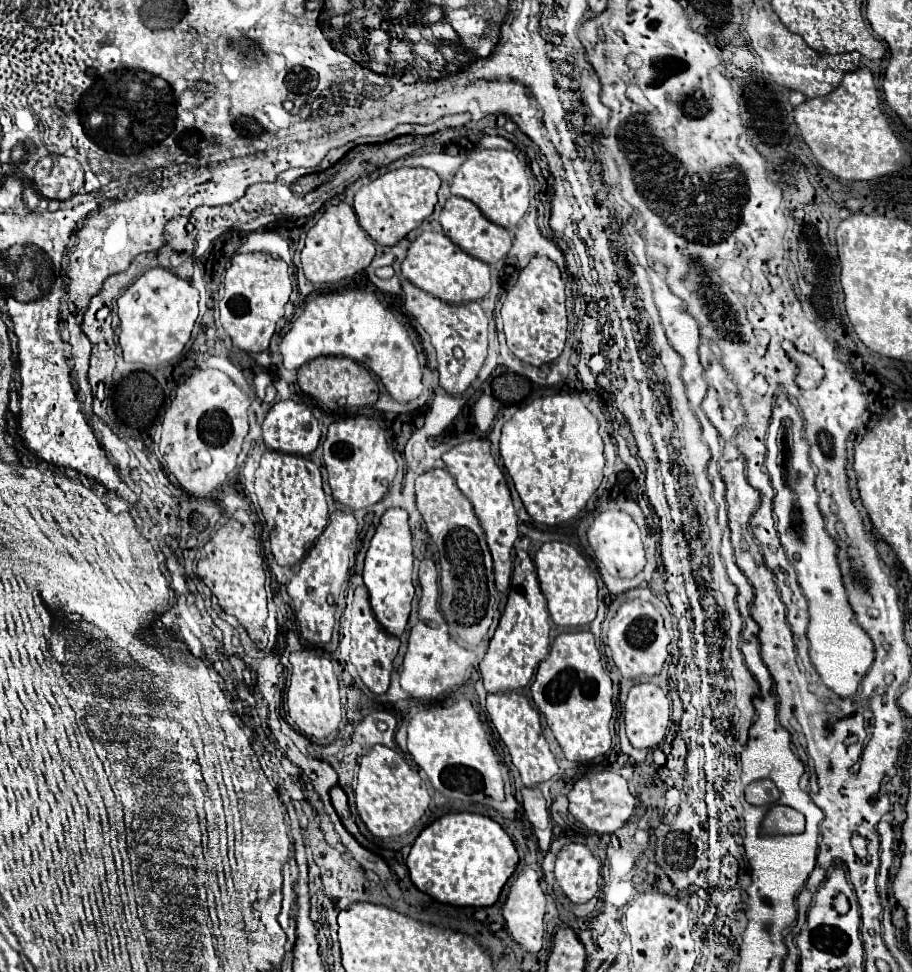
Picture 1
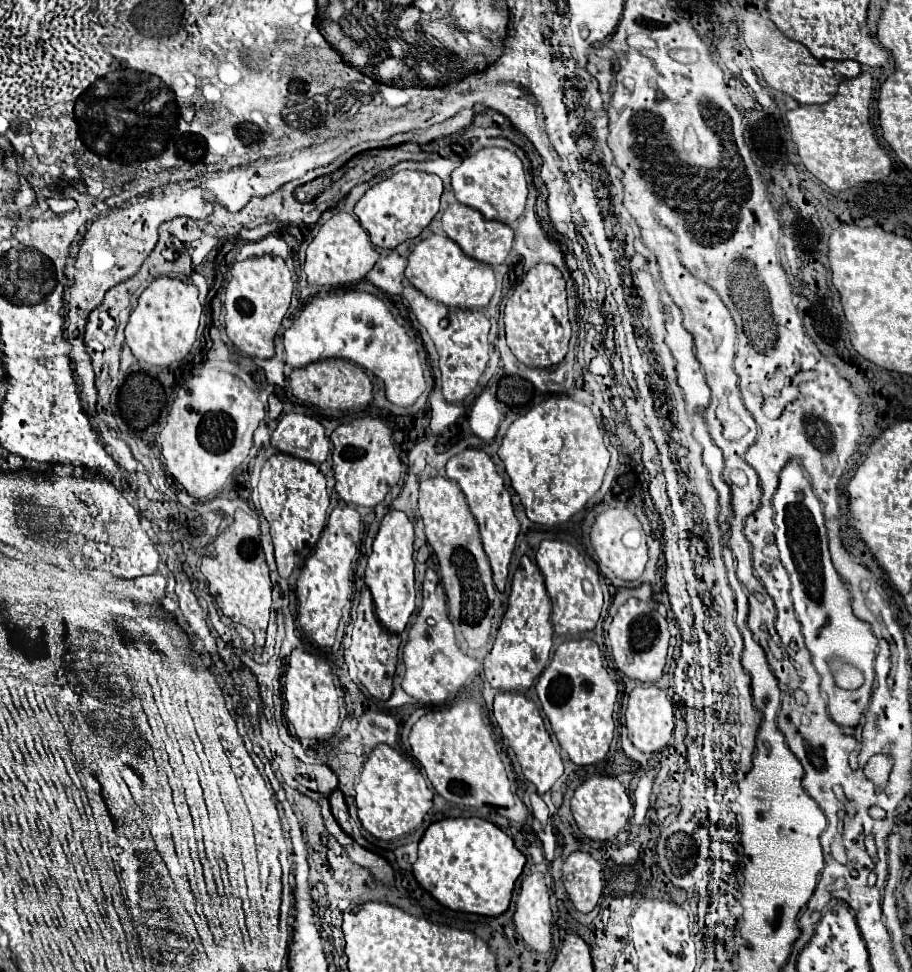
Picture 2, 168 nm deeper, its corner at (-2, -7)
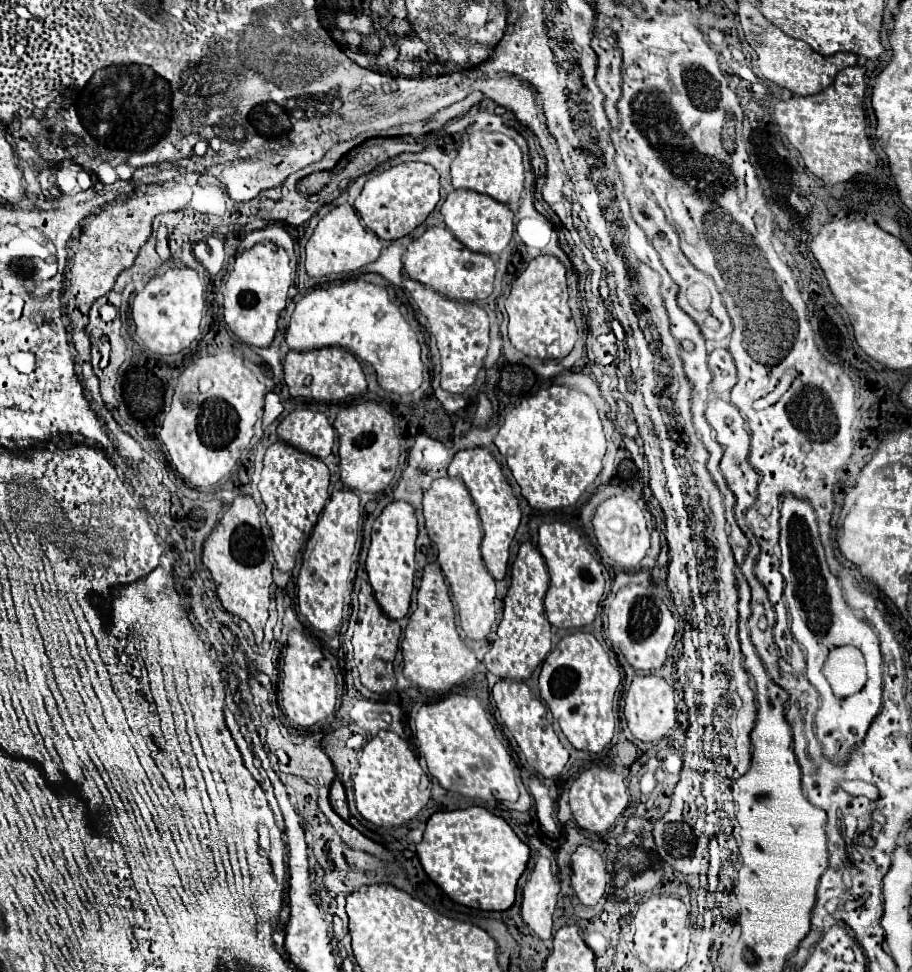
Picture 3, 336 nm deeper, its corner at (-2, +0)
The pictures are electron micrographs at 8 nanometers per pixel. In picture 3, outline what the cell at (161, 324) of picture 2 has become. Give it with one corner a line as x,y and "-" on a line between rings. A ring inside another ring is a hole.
169,268
135,294
131,304
135,334
155,354
177,354
199,336
203,304
203,284
197,272
191,268

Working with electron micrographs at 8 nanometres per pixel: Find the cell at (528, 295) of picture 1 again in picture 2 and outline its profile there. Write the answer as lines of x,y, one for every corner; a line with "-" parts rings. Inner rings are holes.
539,263
527,271
505,305
505,335
513,355
527,367
551,367
563,361
571,339
571,323
567,317
565,279
559,269

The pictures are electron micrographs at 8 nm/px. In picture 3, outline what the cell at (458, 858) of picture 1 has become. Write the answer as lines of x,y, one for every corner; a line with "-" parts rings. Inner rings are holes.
471,806
465,810
435,812
427,820
423,840
417,844
417,856
427,876
453,902
469,906
469,908
479,908
479,910
507,910
515,902
515,886
527,866
529,846
517,838
517,834
511,830
511,826
503,818
487,812
485,808

